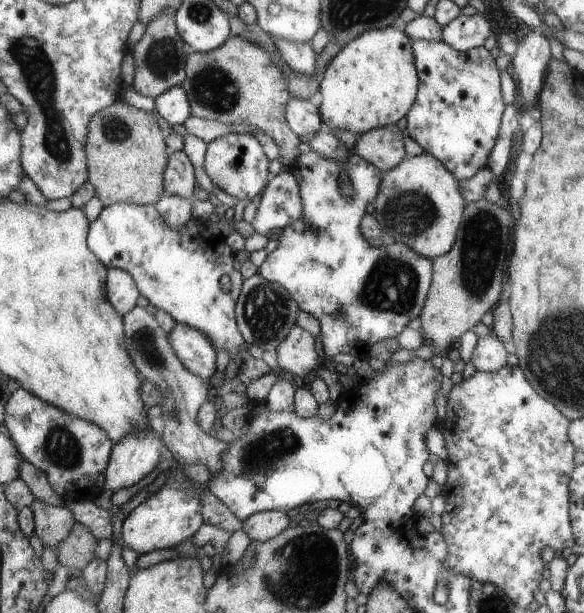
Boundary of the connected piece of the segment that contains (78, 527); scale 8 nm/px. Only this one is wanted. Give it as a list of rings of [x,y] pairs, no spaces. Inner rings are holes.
[[[77,522],[67,539],[59,544],[60,564],[67,566],[70,572],[79,570],[82,573],[83,568],[96,558],[97,542],[91,528]]]

